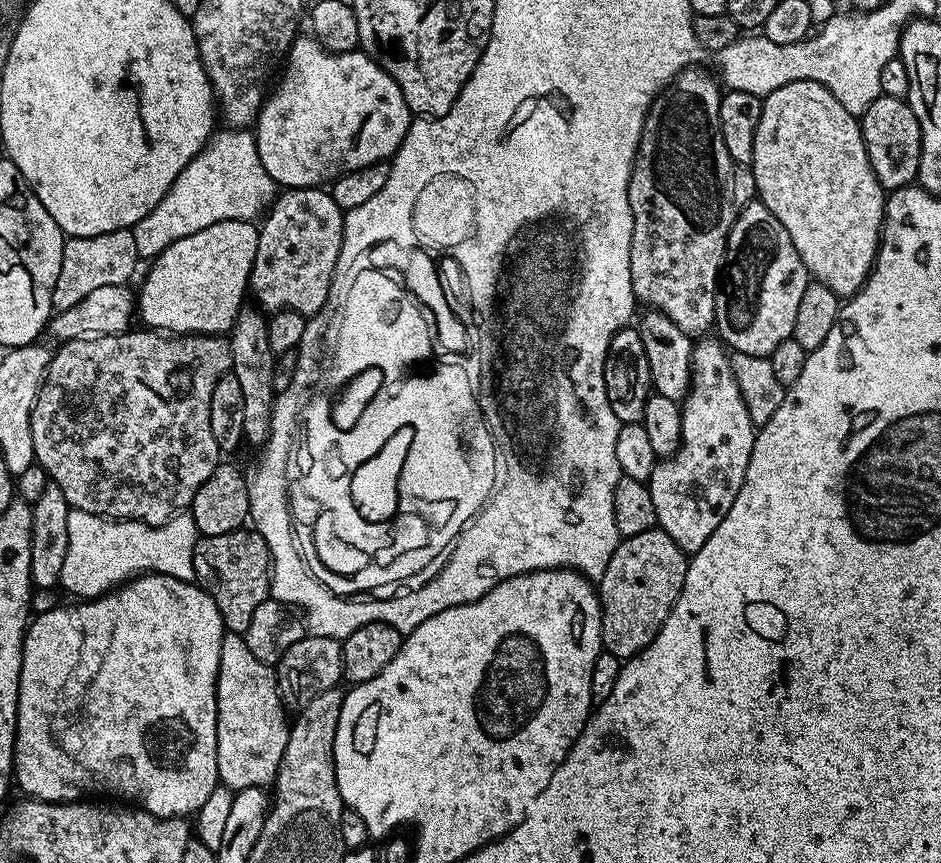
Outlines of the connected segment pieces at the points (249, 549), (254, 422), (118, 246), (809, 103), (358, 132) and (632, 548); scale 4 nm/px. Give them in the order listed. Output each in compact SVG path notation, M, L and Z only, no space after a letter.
M245 526L230 534L200 536L194 546L194 570L195 583L214 598L225 629L244 633L254 618L254 610L269 599L272 587L272 555L262 534Z
M241 307L238 318L232 323L232 330L227 337L232 355L230 375L238 378L242 389L242 426L245 441L250 445L262 446L268 438L272 421L272 405L278 395L274 386L274 370L277 357L270 350L268 337L269 317L259 307Z
M131 228L114 230L110 234L73 236L65 239L62 270L58 270L58 282L54 282L53 309L56 312L70 310L70 306L78 306L78 302L82 302L86 294L91 294L102 286L128 284L136 272L136 263L138 257Z
M814 81L790 82L786 86L779 87L778 90L774 90L769 96L763 97L763 102L762 118L758 122L758 130L754 134L754 158L750 165L759 203L765 204L770 210L770 214L774 214L774 218L778 218L778 222L782 222L782 226L786 226L786 234L790 234L790 238L794 242L794 250L798 250L809 277L815 283L830 286L830 290L834 290L836 296L850 297L859 292L861 286L868 281L868 275L872 273L872 265L876 262L876 252L880 248L884 231L884 201L886 199L886 189L880 185L870 166L870 158L866 154L866 146L860 133L860 121L846 112L845 107L838 102L837 98L834 98L834 94L826 86Z
M311 34L297 35L283 64L284 73L276 89L274 84L265 95L254 125L258 158L276 185L281 189L324 186L343 173L391 161L408 137L414 113L409 110L398 82L382 65L362 50L325 52Z
M660 527L646 530L642 534L634 534L621 539L610 558L610 566L606 566L606 574L598 582L600 597L600 633L604 639L603 651L614 654L621 662L631 660L638 655L658 634L658 630L666 622L682 586L686 582L686 570L689 557Z

